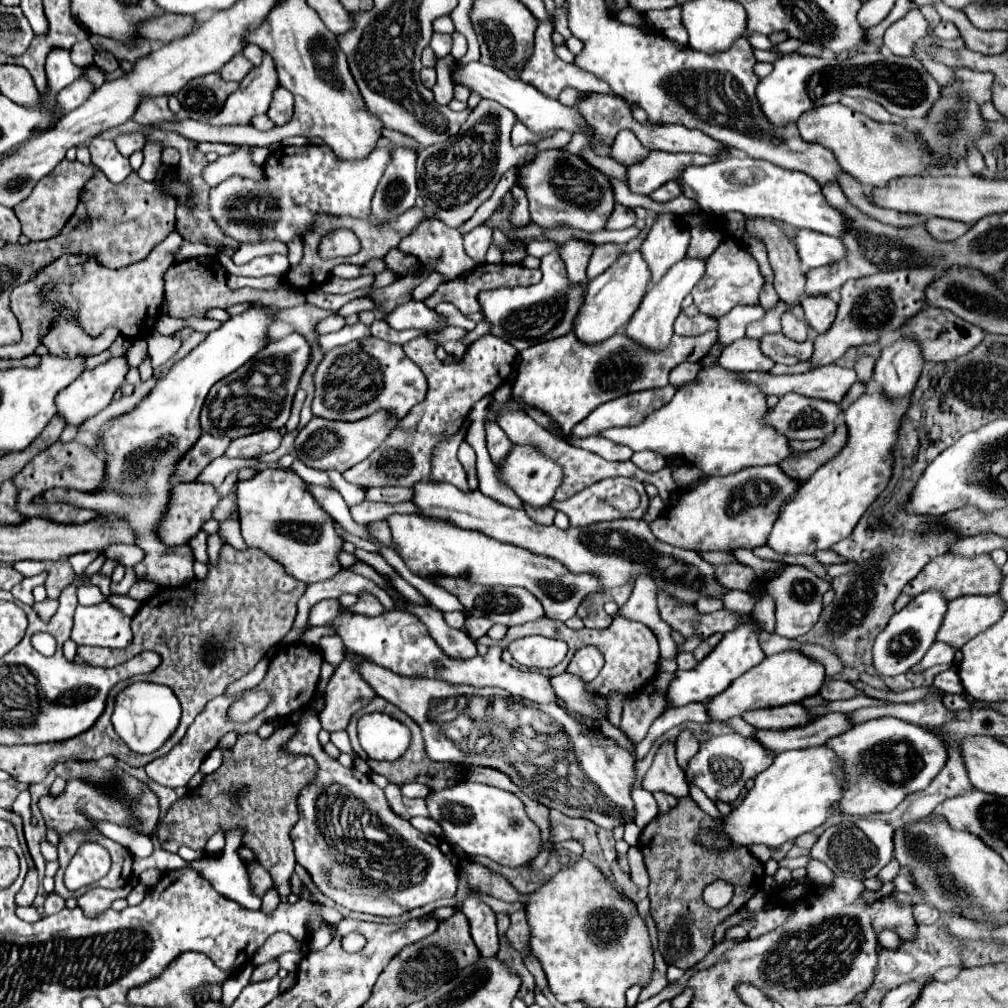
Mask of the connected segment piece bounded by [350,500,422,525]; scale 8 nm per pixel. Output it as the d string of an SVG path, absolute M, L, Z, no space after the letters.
M364 500L358 505L350 508L353 520L358 524L367 524L379 519L385 519L395 513L422 514L415 508L412 502L402 502L396 504L377 503Z

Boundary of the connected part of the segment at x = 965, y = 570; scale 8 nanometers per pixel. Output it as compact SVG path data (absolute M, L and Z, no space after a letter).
M941 554L935 560L931 560L917 578L913 578L903 592L899 594L899 598L895 600L895 610L905 608L919 592L925 592L929 588L941 588L941 592L945 592L947 600L965 596L965 594L995 594L1001 588L1001 580L1003 574L1001 570L997 570L997 566L993 564L993 560L987 554L981 554L977 558L957 558L951 554Z

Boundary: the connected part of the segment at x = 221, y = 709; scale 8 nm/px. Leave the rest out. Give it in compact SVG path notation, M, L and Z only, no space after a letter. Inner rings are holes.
M217 696L213 698L211 702L207 702L207 706L203 708L201 714L197 714L195 722L189 726L185 738L165 756L153 760L151 764L145 766L147 774L151 780L163 784L163 786L171 786L171 788L177 788L177 786L187 786L187 782L193 778L193 774L199 770L201 762L205 760L205 756L217 746L217 742L231 730L231 728L225 728L225 710L233 704L235 698L231 696Z

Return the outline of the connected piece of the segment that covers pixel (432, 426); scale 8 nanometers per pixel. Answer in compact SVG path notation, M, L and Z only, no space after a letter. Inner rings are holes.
M425 334L403 344L403 350L425 372L427 384L429 384L427 398L409 410L409 414L401 422L401 428L397 428L397 432L393 432L393 436L389 436L389 440L385 440L385 444L373 452L373 456L369 456L367 460L343 472L343 478L347 482L359 484L363 488L401 486L401 482L405 482L405 486L411 486L419 480L429 480L433 450L443 440L459 432L471 406L479 398L491 394L497 386L505 382L517 354L517 350L507 340L493 334L487 334L475 340L467 348L463 364L441 362L435 356L437 344Z

